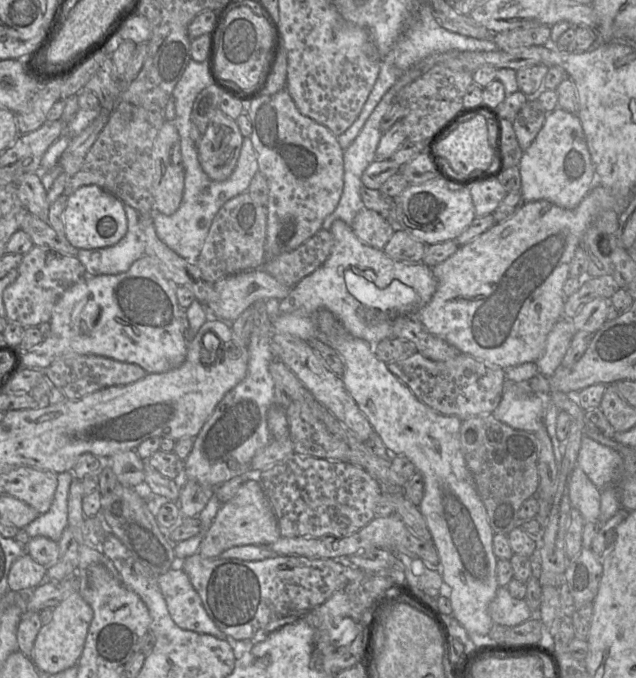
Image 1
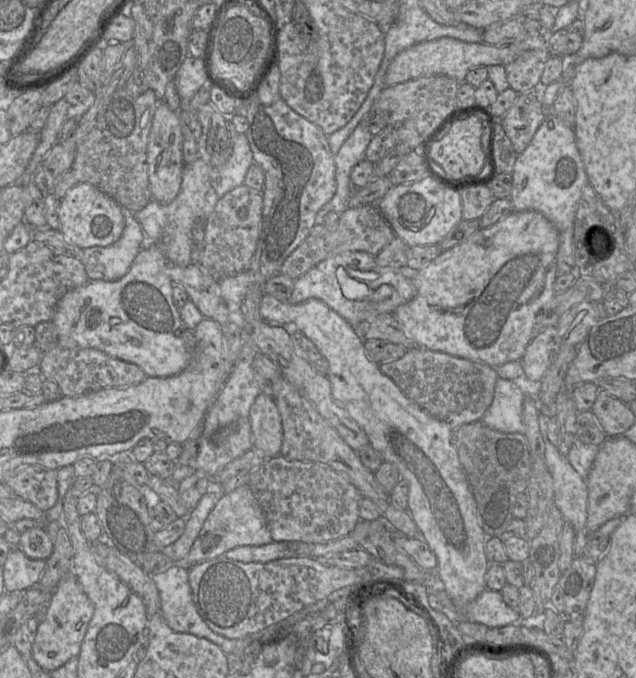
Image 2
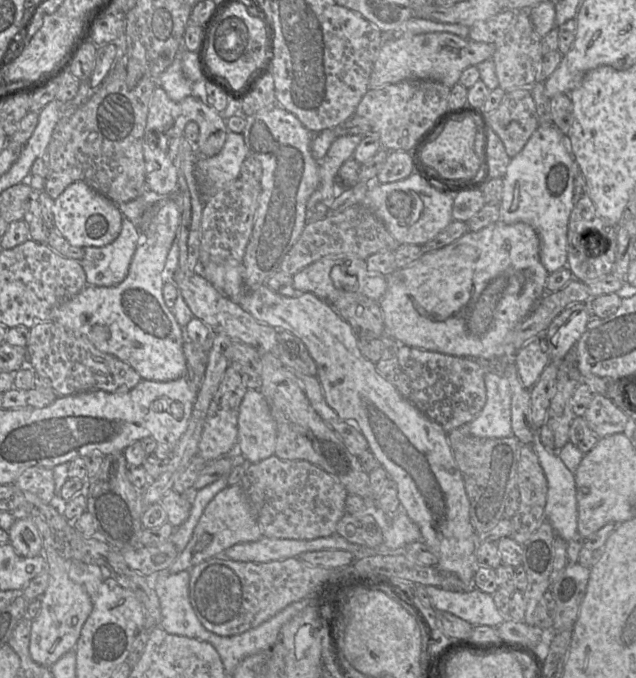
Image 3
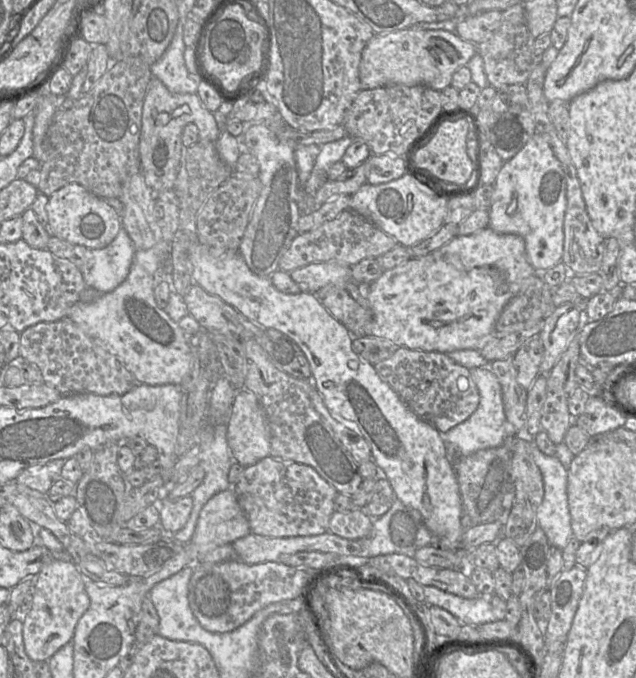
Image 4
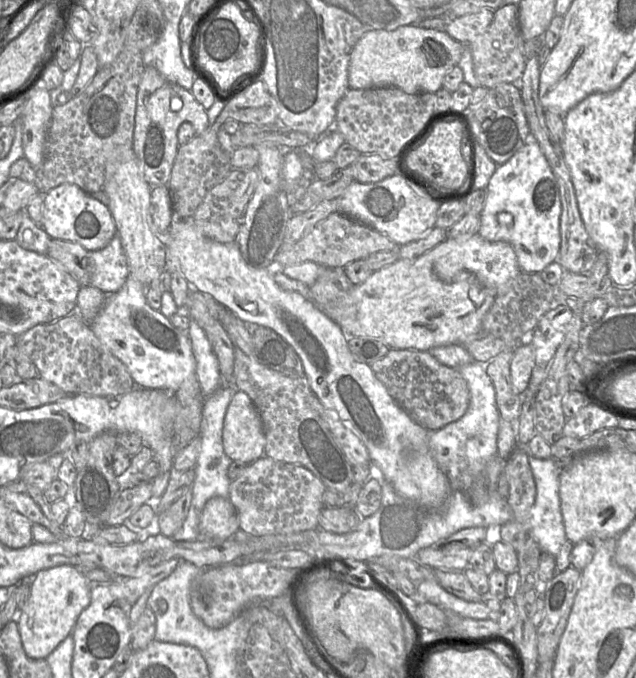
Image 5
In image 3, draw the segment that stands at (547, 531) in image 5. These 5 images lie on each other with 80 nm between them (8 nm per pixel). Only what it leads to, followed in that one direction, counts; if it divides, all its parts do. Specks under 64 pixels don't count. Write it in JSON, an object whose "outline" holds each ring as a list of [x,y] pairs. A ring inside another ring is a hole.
{"outline":[[[539,429],[535,432],[532,447],[548,484],[545,519],[557,537],[569,543],[575,535],[580,535],[574,473],[565,466],[557,451],[549,451],[543,446]]]}

